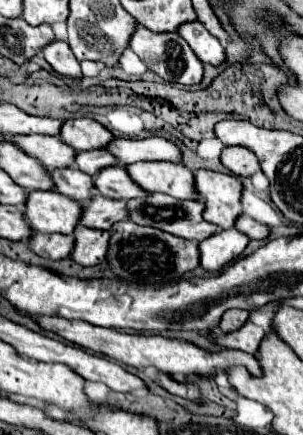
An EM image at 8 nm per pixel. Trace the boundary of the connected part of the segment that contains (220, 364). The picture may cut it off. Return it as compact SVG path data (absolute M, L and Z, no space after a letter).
M28 315L32 321L36 321L42 329L52 331L56 335L60 335L62 339L70 341L72 345L78 345L86 351L92 351L96 355L106 355L118 363L126 363L130 367L136 369L144 369L144 367L156 367L164 373L170 375L208 375L212 371L222 371L228 369L230 365L246 365L250 369L250 373L258 375L260 373L260 365L256 361L254 355L242 353L242 351L234 351L234 349L222 349L220 353L208 353L198 349L192 343L186 341L178 341L178 339L166 339L166 337L154 337L154 335L126 335L120 333L116 329L106 329L106 327L96 327L84 321L68 321L62 317L38 317L38 315Z

